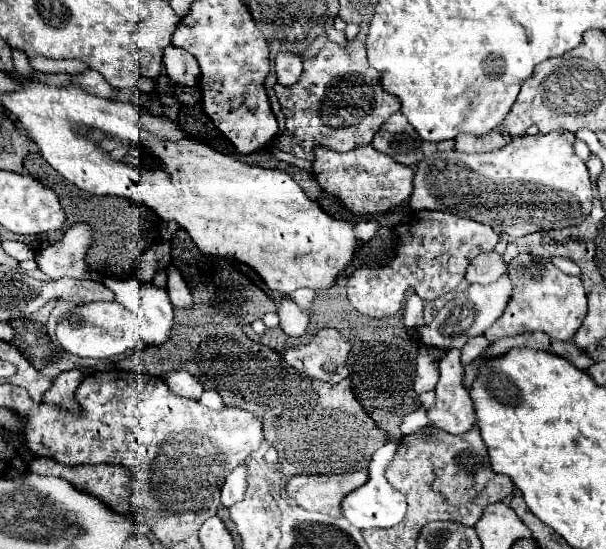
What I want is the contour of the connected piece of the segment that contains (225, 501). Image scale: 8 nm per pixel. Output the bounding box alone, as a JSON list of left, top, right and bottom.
[221,465,247,507]

